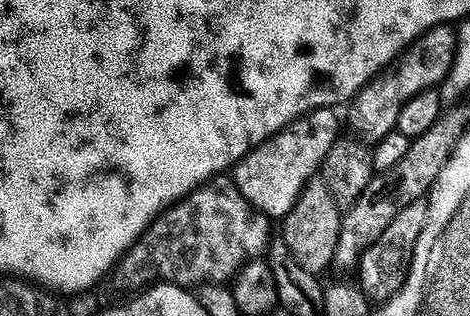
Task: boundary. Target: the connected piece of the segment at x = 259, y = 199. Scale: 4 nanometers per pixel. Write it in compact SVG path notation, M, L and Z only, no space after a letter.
M334 109L313 110L290 126L252 149L233 170L235 186L241 196L256 210L271 220L286 219L299 203L304 190L316 181L319 169L328 165L327 157L339 138L339 118Z

